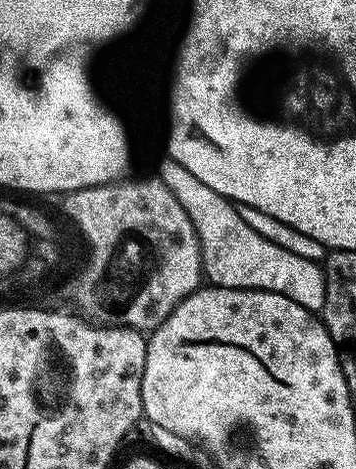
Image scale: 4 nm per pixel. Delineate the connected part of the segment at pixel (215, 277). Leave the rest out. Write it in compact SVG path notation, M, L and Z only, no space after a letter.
M166 164L159 168L161 182L171 188L171 192L183 204L183 212L191 220L201 245L201 265L203 274L212 285L222 286L228 290L266 290L279 296L287 296L287 300L295 300L303 308L320 312L325 303L327 288L325 272L318 263L303 260L285 248L279 248L247 228L239 217L237 206L224 198L219 192L207 188L195 176L188 174L182 167Z

